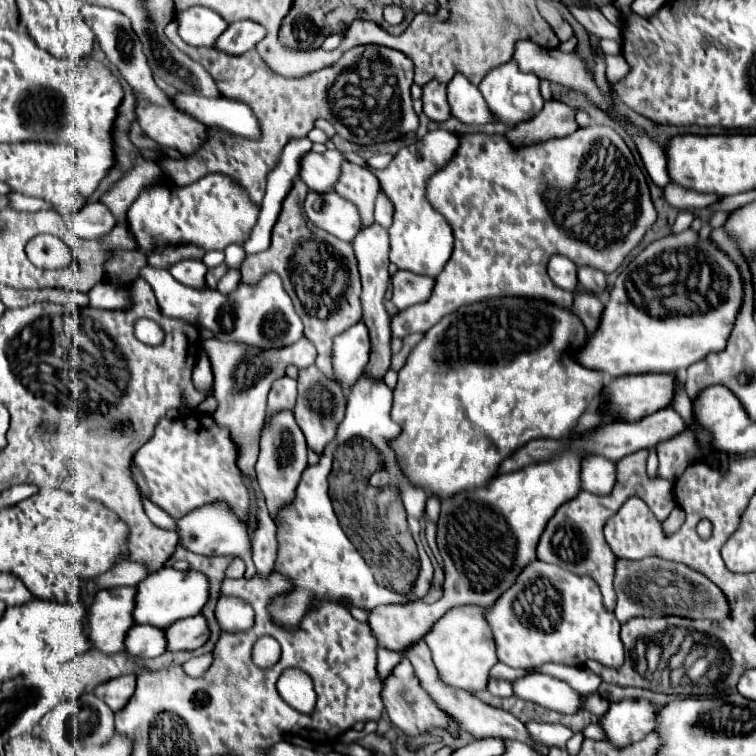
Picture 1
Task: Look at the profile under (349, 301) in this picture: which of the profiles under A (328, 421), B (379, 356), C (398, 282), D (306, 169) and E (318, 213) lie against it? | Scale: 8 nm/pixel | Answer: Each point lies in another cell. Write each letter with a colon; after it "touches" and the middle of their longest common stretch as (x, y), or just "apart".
A: touches (323, 372)
B: touches (359, 280)
C: apart
D: touches (304, 182)
E: touches (317, 226)

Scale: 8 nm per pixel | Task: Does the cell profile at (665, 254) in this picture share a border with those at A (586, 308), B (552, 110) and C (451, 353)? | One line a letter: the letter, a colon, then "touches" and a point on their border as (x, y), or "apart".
A: touches (599, 318)
B: apart
C: touches (581, 364)

